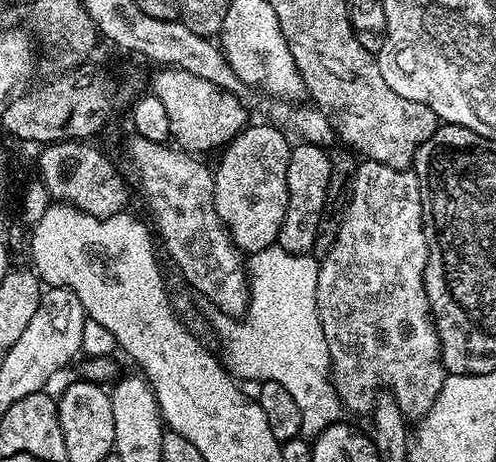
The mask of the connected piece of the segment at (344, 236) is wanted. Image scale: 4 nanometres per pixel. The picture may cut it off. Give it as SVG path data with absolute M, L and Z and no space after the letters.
M363 161L356 166L353 178L350 180L351 204L339 223L339 232L335 235L335 244L327 251L327 256L322 256L319 265L319 276L317 277L317 310L321 329L325 333L325 345L329 345L329 357L331 358L331 382L335 385L335 391L339 394L340 400L348 408L351 407L357 414L363 415L372 410L375 400L381 389L386 389L397 401L404 417L411 421L418 421L429 413L433 401L441 393L441 387L445 378L441 348L439 346L439 334L435 328L435 321L429 305L429 297L425 293L425 265L429 257L425 227L423 226L423 194L419 188L419 178L415 176L414 170L393 169L384 163L373 163Z

